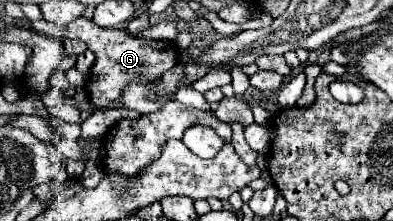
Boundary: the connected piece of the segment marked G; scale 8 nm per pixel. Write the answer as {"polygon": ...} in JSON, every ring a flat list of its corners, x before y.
{"polygon":[[77,17,75,21,71,21,71,25,65,25,65,27,51,25,47,19,33,21,31,25,41,35,51,35,57,39,69,37,69,39,79,39,79,41,87,43,87,49,95,53,95,63,91,67,85,89,87,89,89,101,93,101,93,105,97,105,97,107,107,107,109,101,119,99,121,89,131,81,153,81,163,71,171,69,173,61,179,57,179,51,177,51,177,47,173,47,171,41,145,41,139,37,127,37,125,31,103,29,87,17]]}

